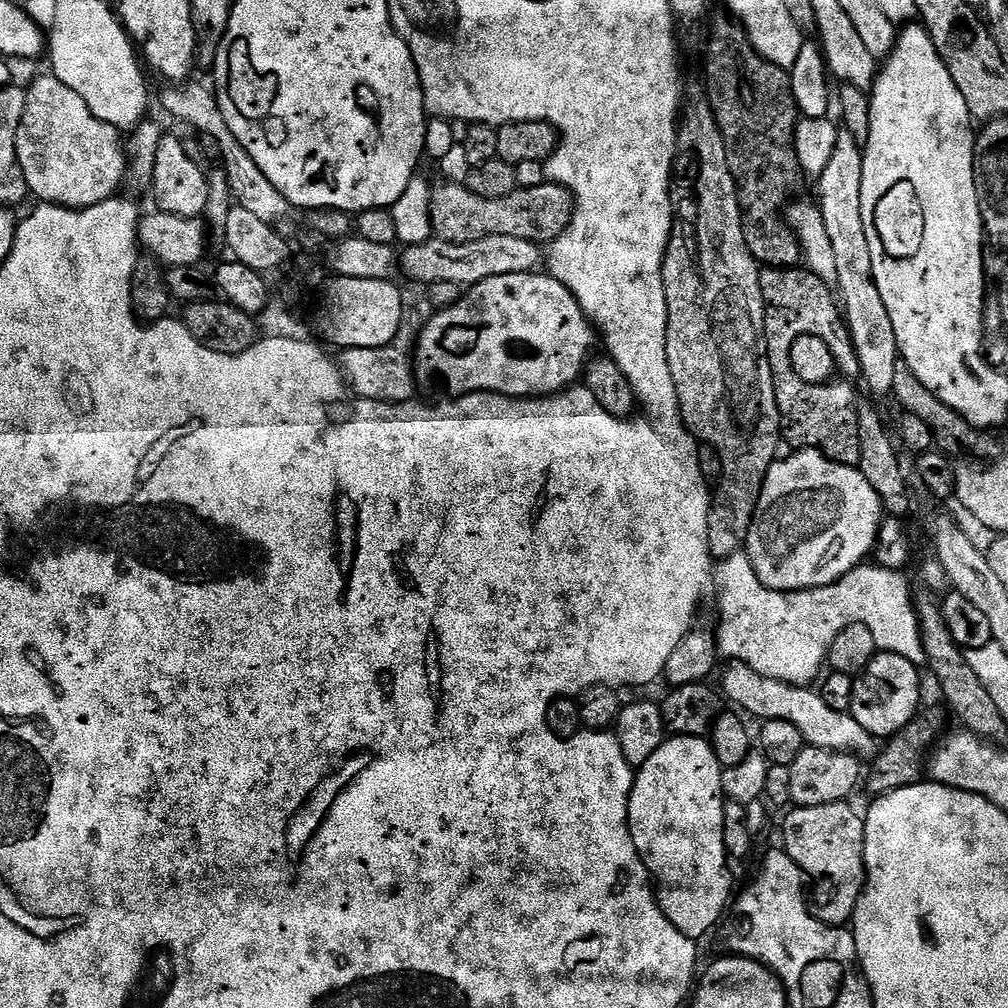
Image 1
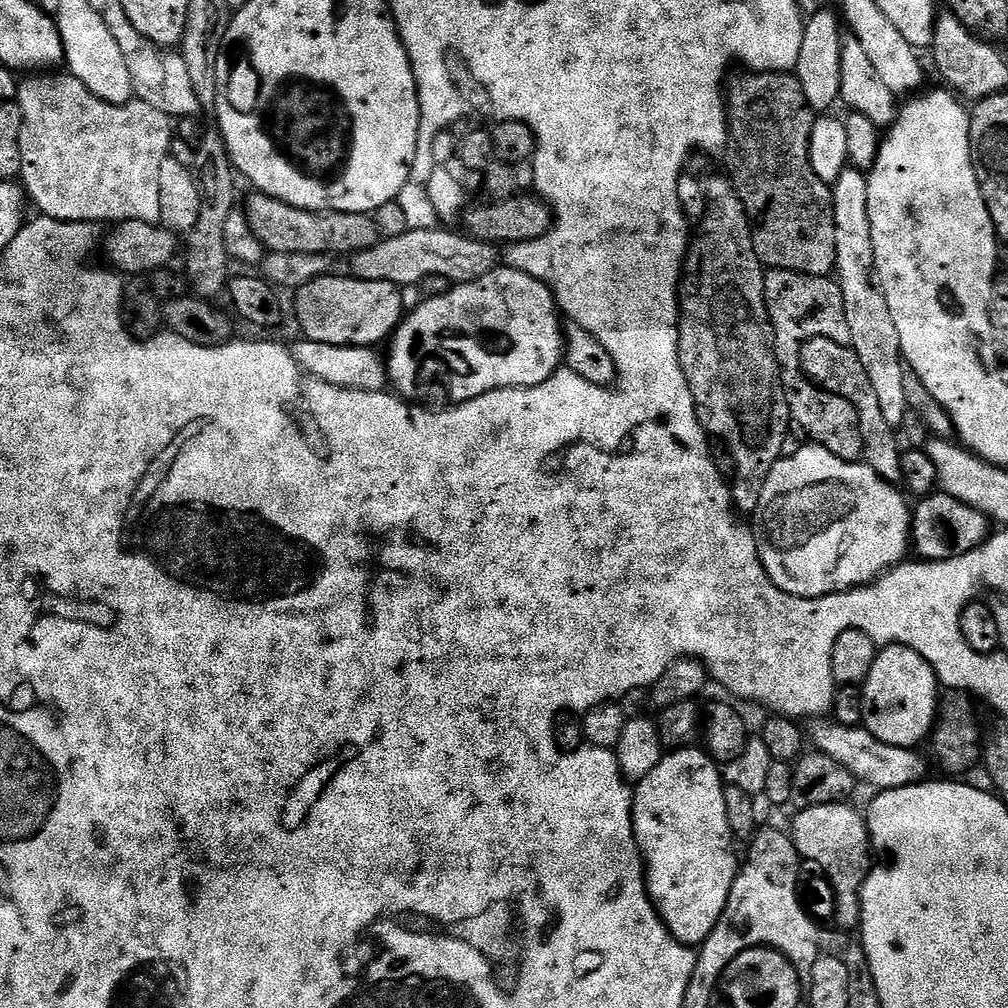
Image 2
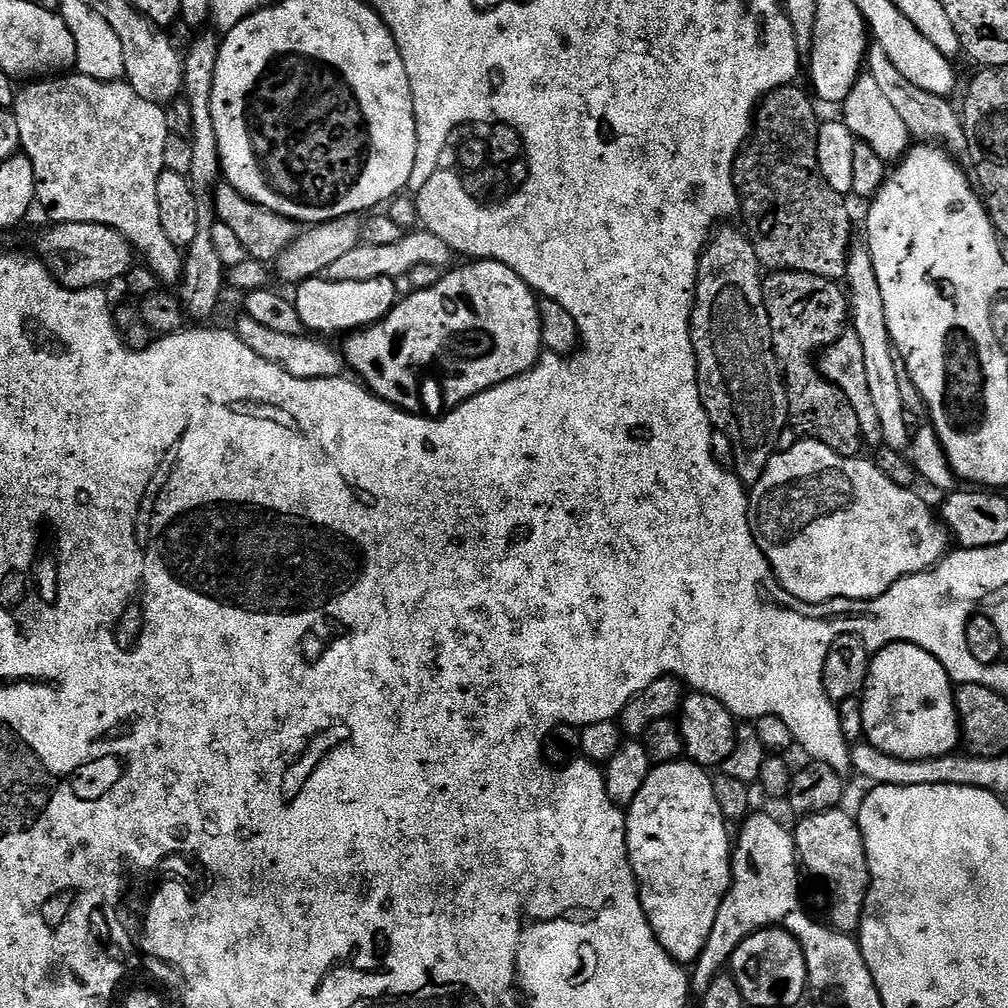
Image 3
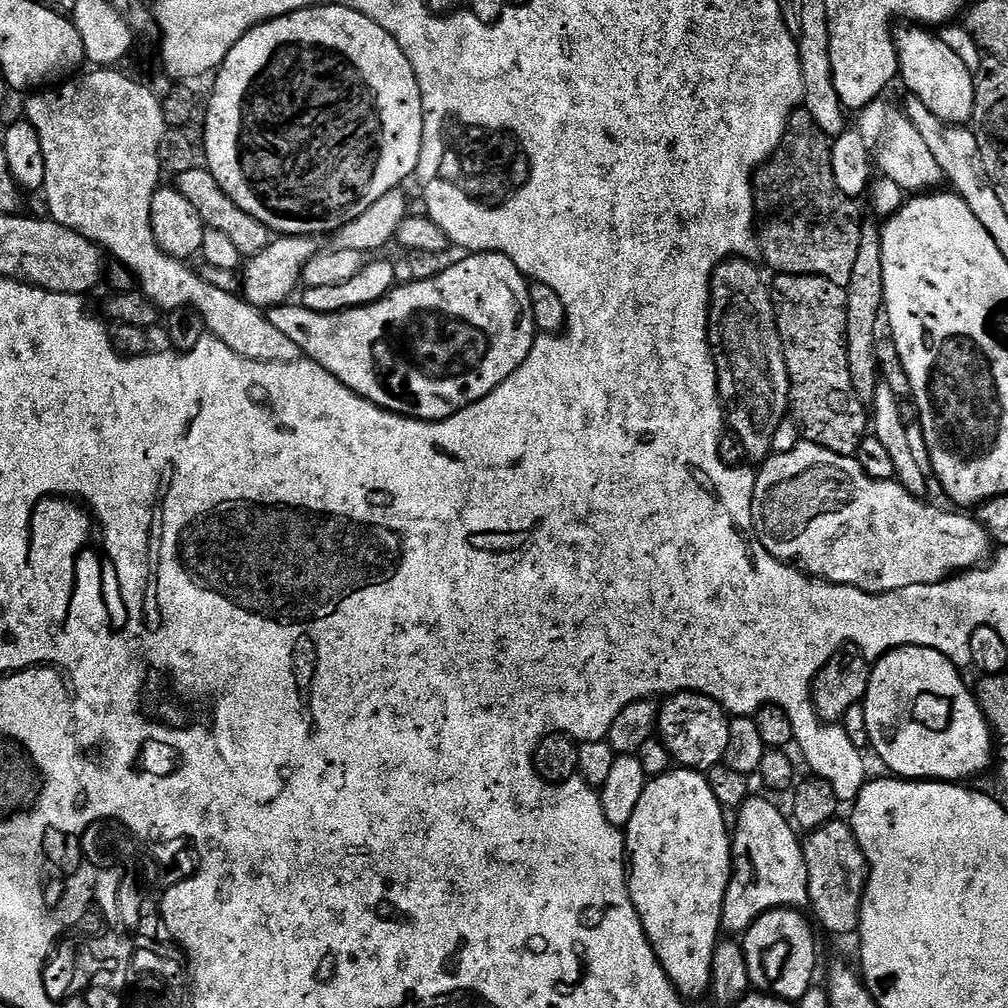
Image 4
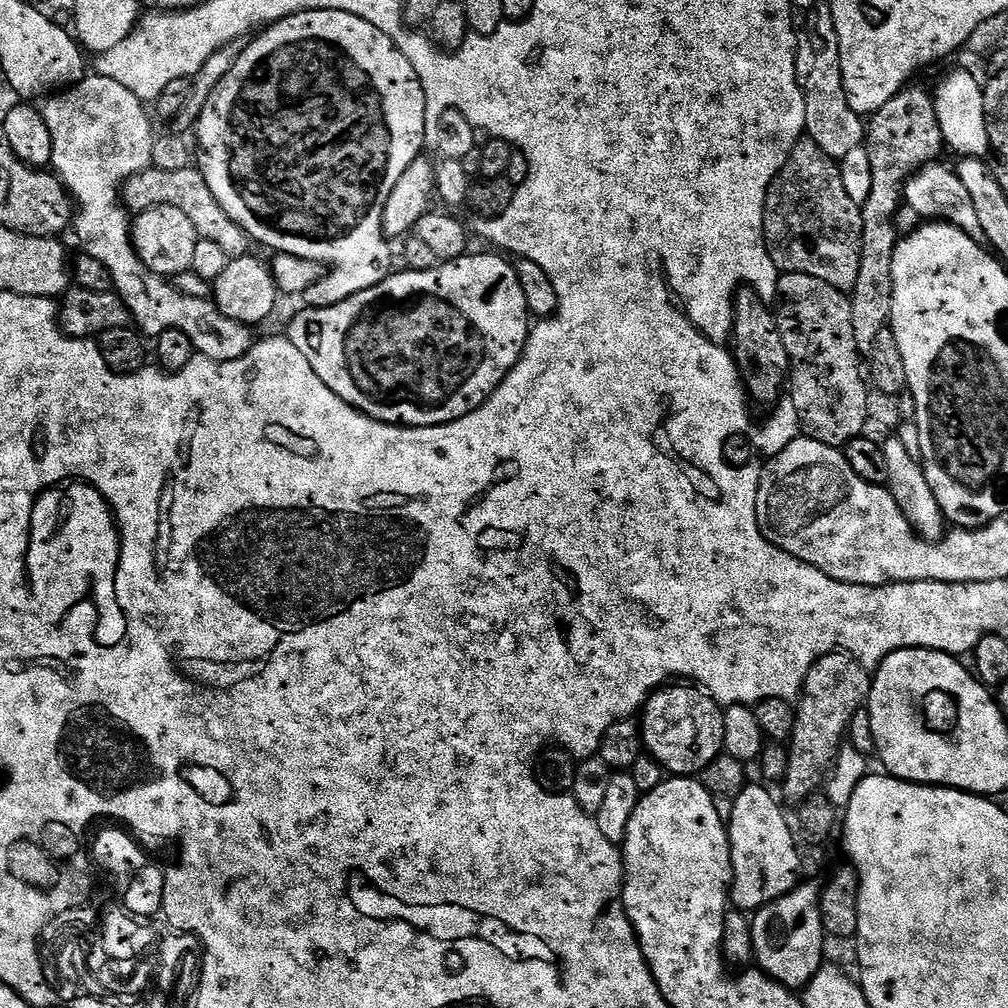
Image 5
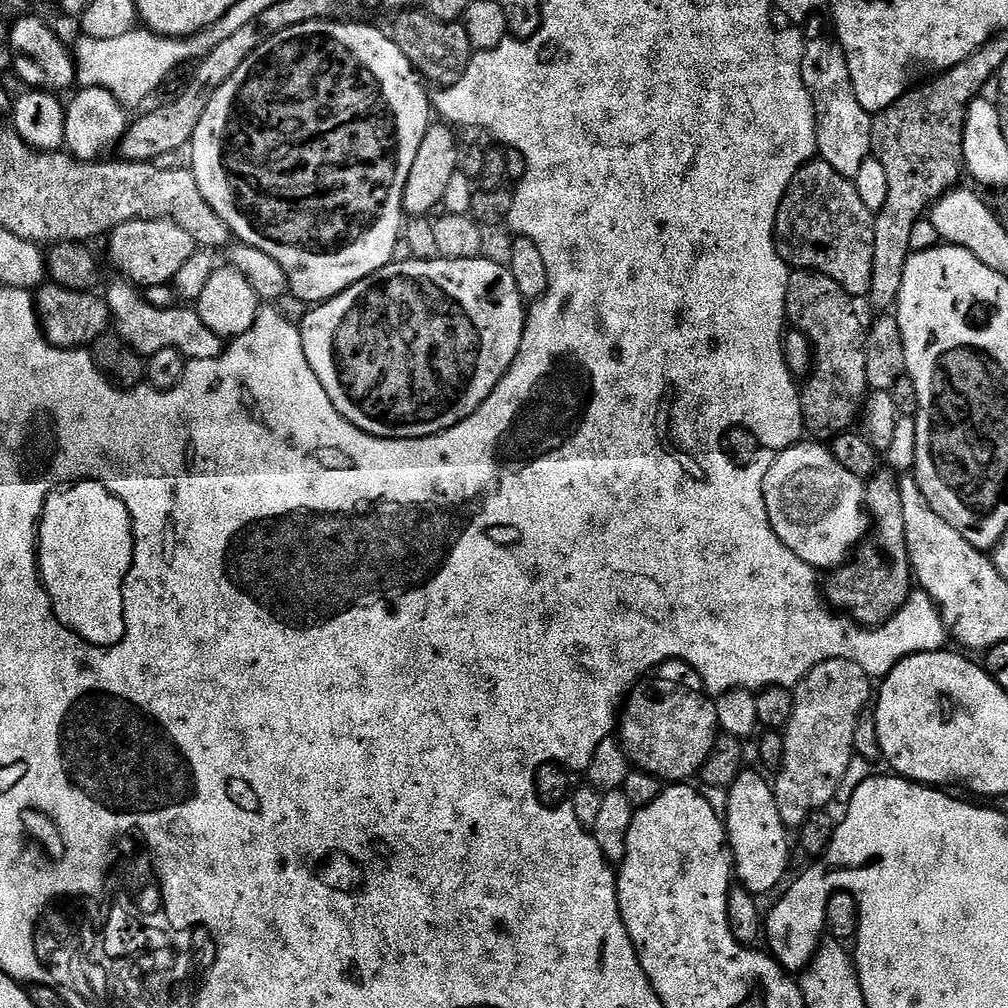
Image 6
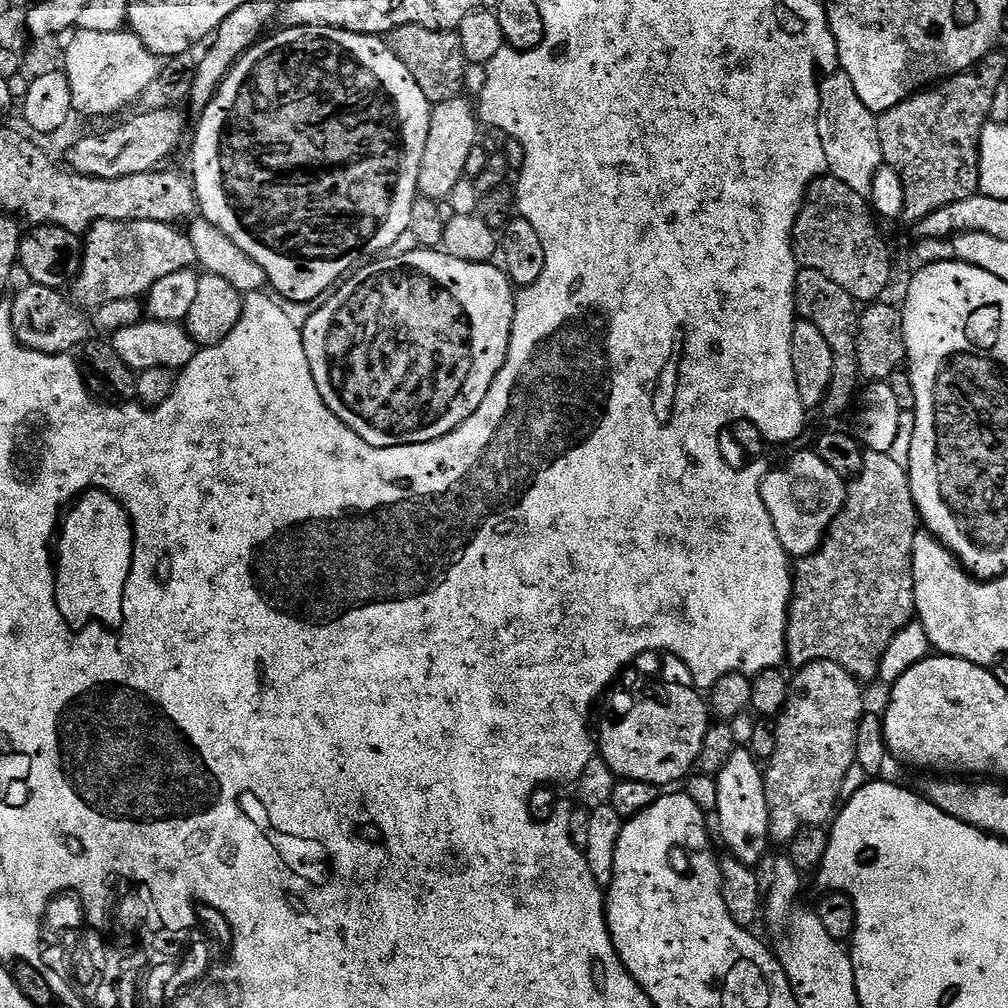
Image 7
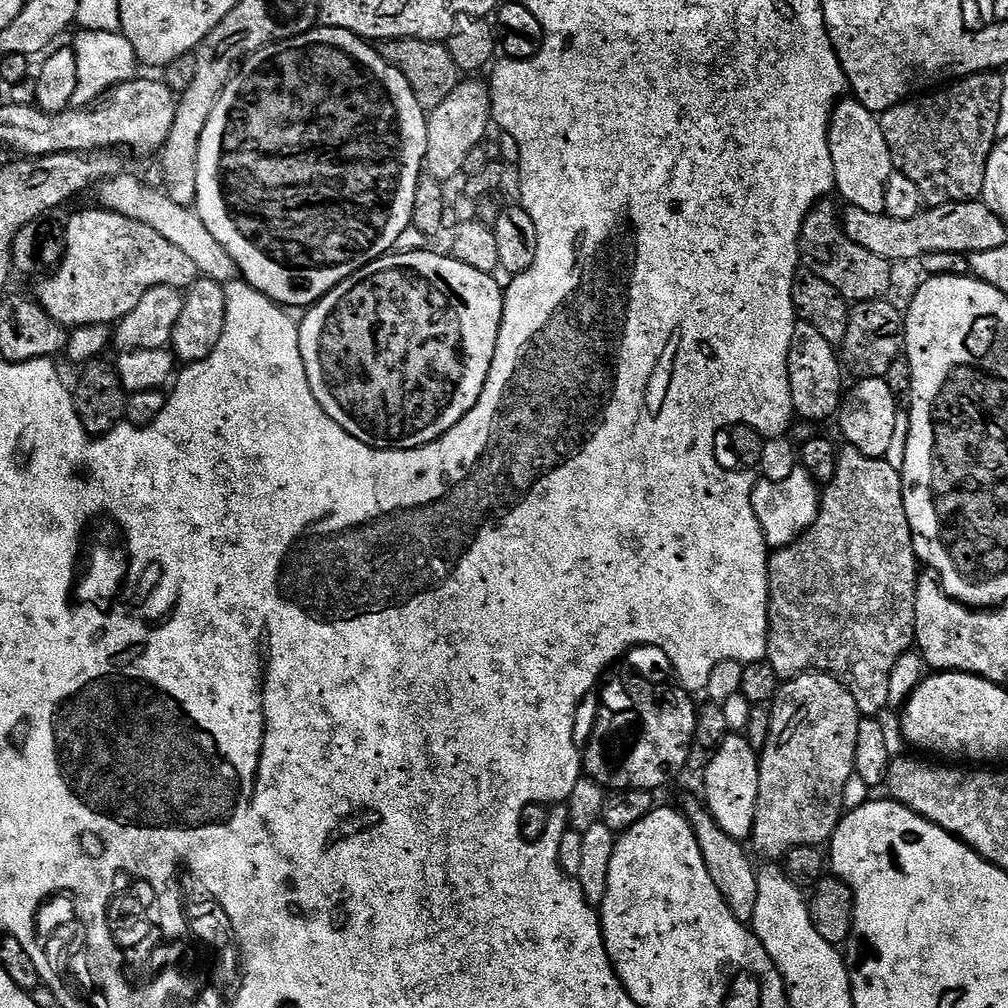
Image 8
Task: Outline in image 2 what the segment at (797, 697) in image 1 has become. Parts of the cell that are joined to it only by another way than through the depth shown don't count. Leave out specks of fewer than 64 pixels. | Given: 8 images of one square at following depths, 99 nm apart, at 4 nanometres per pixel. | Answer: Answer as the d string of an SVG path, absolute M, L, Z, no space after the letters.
M824 718L810 728L810 740L814 743L815 751L825 752L834 762L846 766L850 774L861 785L868 788L876 788L877 793L889 792L895 788L905 788L911 784L919 784L925 779L928 772L928 764L924 756L916 748L903 748L902 746L890 746L874 734L867 732L864 727L852 727L840 725L831 719Z

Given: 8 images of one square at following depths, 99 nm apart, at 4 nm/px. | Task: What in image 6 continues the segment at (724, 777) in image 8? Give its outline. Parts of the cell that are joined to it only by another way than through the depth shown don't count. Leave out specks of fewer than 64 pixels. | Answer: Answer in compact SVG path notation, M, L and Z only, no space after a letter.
M742 770L727 788L726 796L728 805L722 808L722 819L728 833L728 847L732 850L735 879L744 883L741 884L743 891L775 893L785 883L784 875L788 872L790 832L778 814L773 785L769 781L767 784L756 772Z

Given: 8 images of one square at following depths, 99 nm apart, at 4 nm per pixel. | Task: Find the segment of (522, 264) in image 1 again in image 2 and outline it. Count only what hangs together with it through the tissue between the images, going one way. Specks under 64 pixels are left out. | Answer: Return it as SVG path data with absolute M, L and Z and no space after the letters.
M439 227L430 230L409 230L398 237L381 238L370 250L362 250L351 257L351 275L366 282L390 282L397 286L419 285L427 276L442 274L453 285L465 284L490 274L498 266L497 245L487 240L473 240L467 234L440 232Z

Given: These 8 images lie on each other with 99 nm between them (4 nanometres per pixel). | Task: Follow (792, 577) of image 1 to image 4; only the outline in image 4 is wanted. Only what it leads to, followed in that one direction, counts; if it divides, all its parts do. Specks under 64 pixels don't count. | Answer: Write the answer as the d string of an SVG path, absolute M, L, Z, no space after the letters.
M799 442L789 452L777 451L759 465L756 472L756 485L754 486L754 502L752 503L752 525L756 531L757 538L766 546L766 550L774 558L783 560L789 566L795 566L801 572L817 579L827 580L830 584L848 584L863 592L893 592L902 590L906 586L922 586L923 584L936 584L939 580L947 580L949 576L969 571L977 566L983 565L989 559L988 547L993 547L994 541L979 520L971 515L959 516L956 512L943 512L932 504L925 502L919 496L912 496L902 485L895 480L872 480L862 470L855 458L850 456L839 456L830 450L826 450L817 444Z

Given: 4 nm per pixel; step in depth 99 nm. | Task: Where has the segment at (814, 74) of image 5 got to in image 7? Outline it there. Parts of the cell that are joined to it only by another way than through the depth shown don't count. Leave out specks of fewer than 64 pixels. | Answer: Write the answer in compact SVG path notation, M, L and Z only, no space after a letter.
M843 70L827 73L820 81L820 109L818 110L818 138L826 150L828 172L850 186L859 196L871 197L874 174L885 167L882 142L878 142L877 113L871 112L858 98L854 82Z

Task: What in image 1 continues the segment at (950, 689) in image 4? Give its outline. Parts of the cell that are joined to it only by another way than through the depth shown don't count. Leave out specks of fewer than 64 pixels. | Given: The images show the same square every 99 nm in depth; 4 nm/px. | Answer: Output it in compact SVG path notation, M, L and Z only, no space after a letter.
M887 650L877 651L866 670L855 677L851 714L870 735L877 738L893 736L916 717L922 707L920 701L920 671L906 658Z

